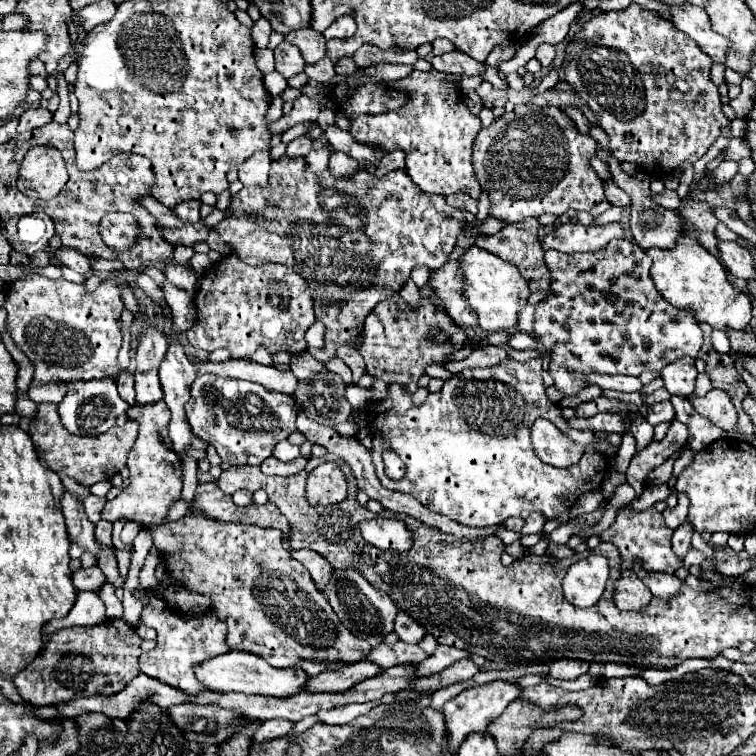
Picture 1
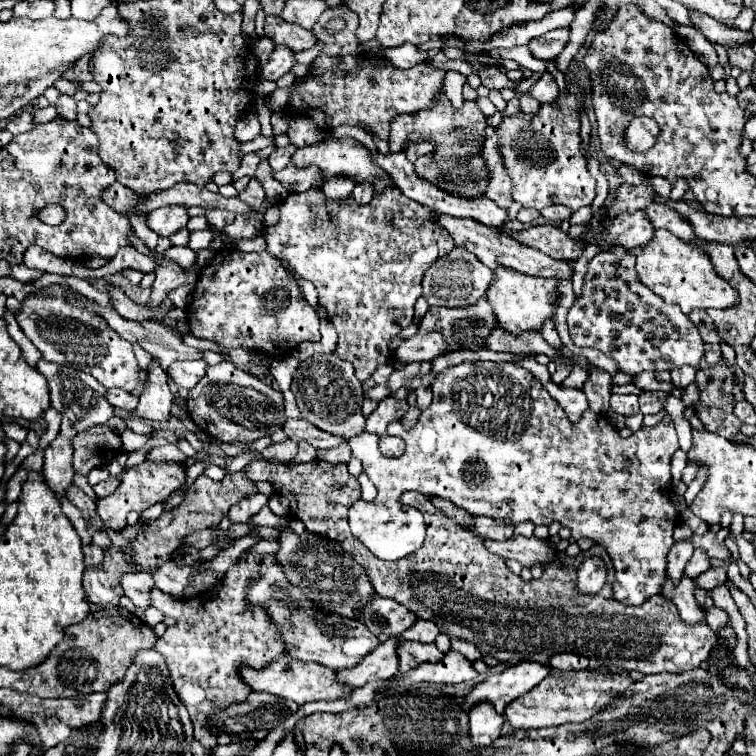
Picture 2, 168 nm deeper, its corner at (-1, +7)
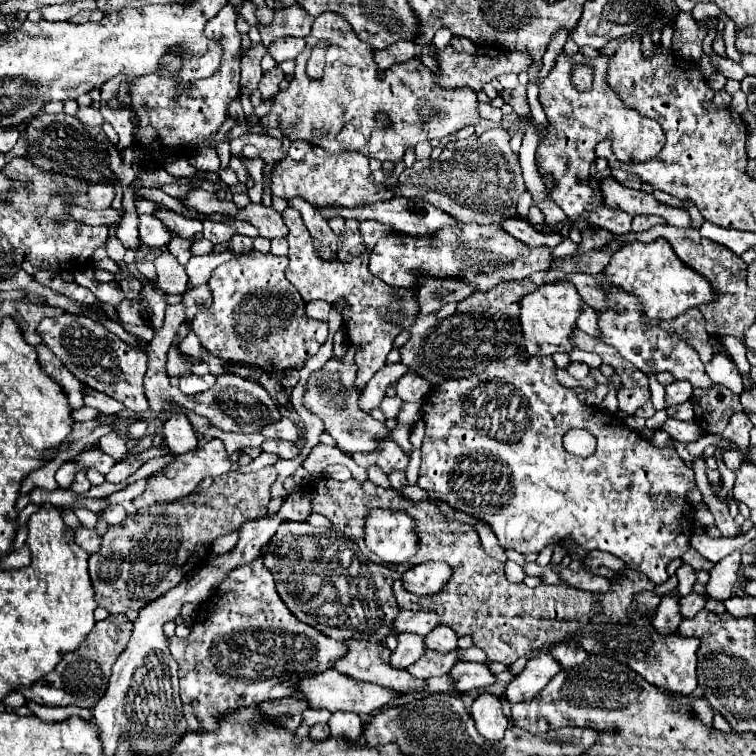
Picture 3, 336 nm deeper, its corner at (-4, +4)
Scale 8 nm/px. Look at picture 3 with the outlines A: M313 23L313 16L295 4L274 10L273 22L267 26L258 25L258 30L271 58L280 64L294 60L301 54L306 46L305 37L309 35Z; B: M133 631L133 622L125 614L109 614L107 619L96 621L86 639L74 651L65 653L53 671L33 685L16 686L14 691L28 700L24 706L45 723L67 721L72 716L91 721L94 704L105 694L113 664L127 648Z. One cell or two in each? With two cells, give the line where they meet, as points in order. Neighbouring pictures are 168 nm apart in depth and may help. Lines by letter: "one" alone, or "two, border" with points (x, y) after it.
A: two, border (304, 38), (291, 35), (280, 36), (268, 48)
B: two, border (28, 701), (33, 700), (46, 706), (75, 705), (91, 709)

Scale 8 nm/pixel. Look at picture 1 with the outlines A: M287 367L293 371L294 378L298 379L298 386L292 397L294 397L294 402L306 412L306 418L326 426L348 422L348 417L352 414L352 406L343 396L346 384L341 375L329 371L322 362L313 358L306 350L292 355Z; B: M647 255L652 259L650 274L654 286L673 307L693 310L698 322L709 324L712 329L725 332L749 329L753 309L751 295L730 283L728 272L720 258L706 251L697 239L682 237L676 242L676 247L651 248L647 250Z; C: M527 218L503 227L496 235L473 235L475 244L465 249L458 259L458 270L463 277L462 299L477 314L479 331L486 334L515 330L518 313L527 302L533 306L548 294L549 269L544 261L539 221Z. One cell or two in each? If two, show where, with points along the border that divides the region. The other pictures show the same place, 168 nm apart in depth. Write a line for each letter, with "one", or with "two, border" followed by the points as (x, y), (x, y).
A: one
B: one
C: two, border (474, 245), (500, 256), (516, 268), (526, 281), (529, 292), (528, 301)

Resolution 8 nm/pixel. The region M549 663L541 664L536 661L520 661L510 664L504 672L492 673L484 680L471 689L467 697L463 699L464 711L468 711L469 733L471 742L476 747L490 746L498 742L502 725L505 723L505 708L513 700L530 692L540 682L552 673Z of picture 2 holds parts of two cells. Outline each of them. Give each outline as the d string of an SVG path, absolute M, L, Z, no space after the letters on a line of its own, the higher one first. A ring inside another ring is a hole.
M520 661L508 665L500 674L490 672L484 682L474 686L463 699L464 711L469 711L475 704L487 700L487 703L494 705L495 712L504 716L505 708L510 702L538 686L552 670L549 663Z
M482 700L468 711L471 742L476 747L490 746L498 742L505 717L495 712L494 705Z

